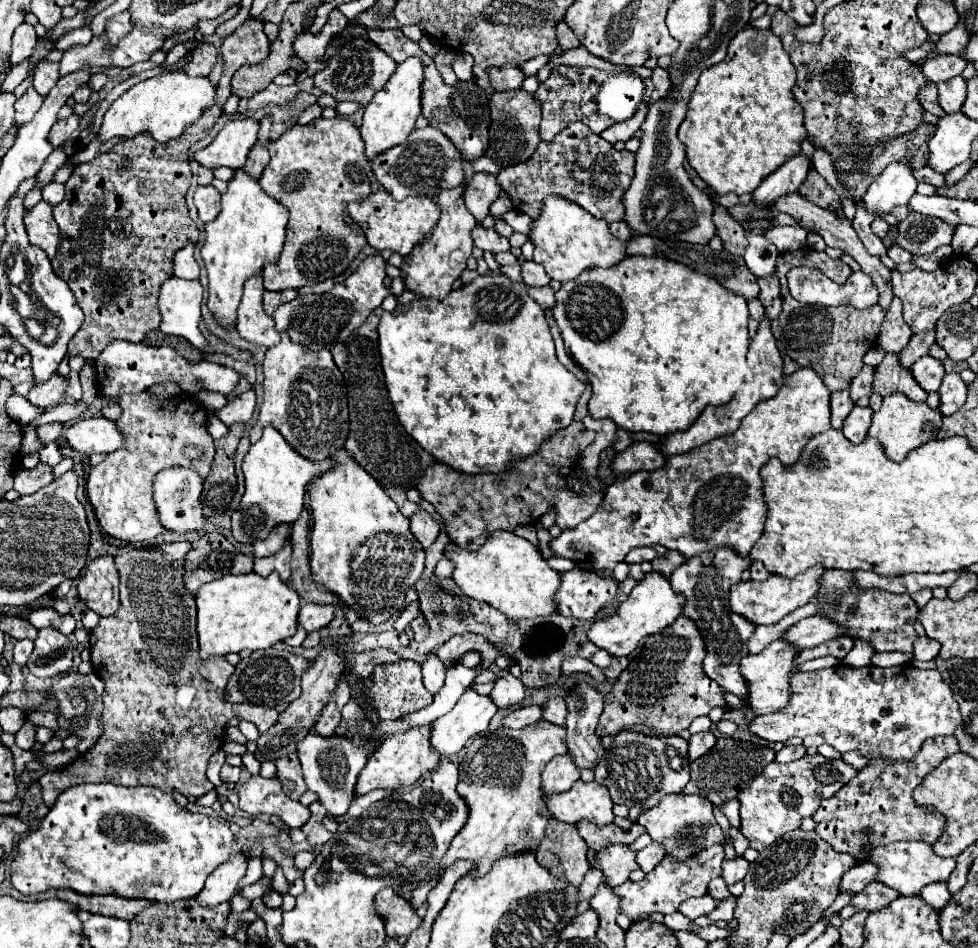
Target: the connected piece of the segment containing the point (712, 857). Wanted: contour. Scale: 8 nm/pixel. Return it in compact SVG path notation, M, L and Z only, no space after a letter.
M720 845L708 847L702 853L688 857L684 863L674 863L668 857L662 859L662 863L648 875L644 875L642 881L632 883L626 881L620 887L614 887L616 895L620 895L620 913L626 915L628 919L636 919L642 913L674 913L678 909L678 905L688 899L688 897L702 897L706 895L706 887L710 883L710 879L718 877L722 873L722 859L724 859L724 849Z

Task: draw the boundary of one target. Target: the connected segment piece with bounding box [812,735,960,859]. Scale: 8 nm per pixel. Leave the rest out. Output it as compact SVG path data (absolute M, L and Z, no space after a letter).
M950 735L928 739L912 761L888 763L884 759L870 759L868 765L848 783L848 787L842 787L834 797L820 803L812 817L816 821L816 833L836 851L850 853L856 859L862 859L864 851L872 847L894 841L924 841L932 845L944 829L944 817L916 807L912 791L922 783L926 773L958 751L958 741Z

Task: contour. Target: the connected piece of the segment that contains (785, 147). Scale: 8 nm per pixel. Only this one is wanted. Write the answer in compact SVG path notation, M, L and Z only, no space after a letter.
M744 27L740 33L736 33L728 45L726 59L700 75L690 99L688 115L678 129L678 139L686 147L690 167L708 183L714 193L752 193L764 177L768 177L782 163L794 157L796 151L800 151L806 131L804 111L792 95L794 83L796 69L790 63L788 53L782 49L780 39L770 29L762 31L756 27Z

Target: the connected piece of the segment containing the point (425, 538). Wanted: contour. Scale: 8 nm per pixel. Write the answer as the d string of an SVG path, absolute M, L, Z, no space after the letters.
M418 511L418 513L414 513L414 515L410 517L410 529L412 529L414 537L416 537L416 539L422 543L422 547L426 549L426 547L430 547L430 545L436 541L436 537L440 535L442 525L440 525L430 513Z

